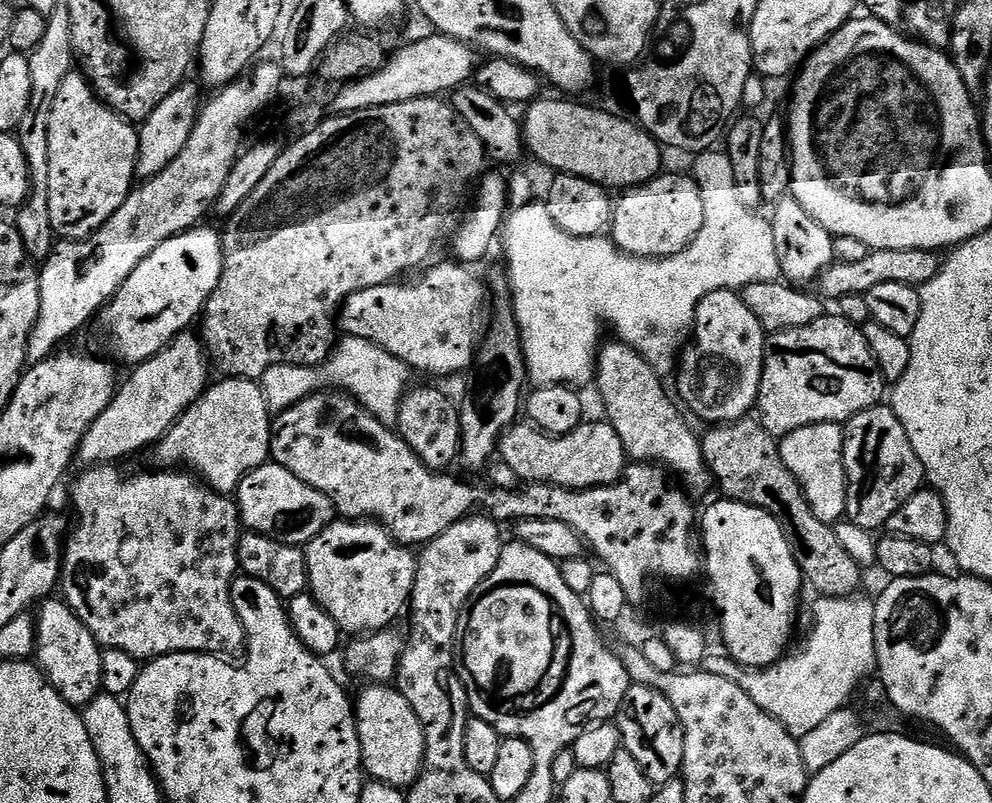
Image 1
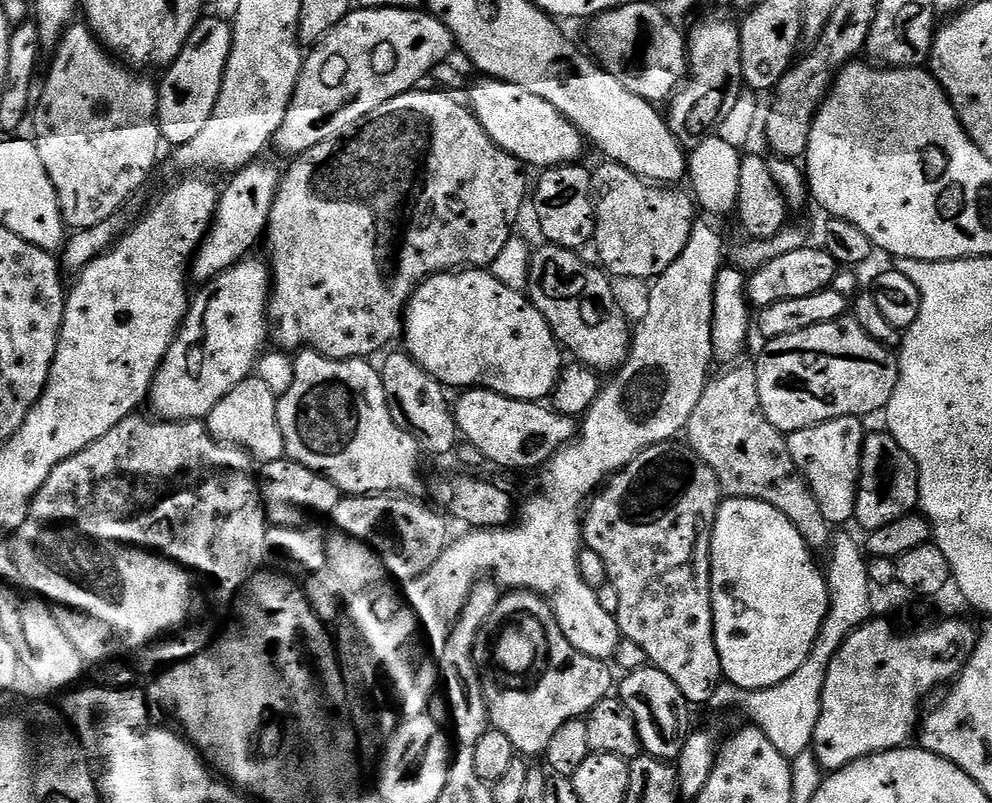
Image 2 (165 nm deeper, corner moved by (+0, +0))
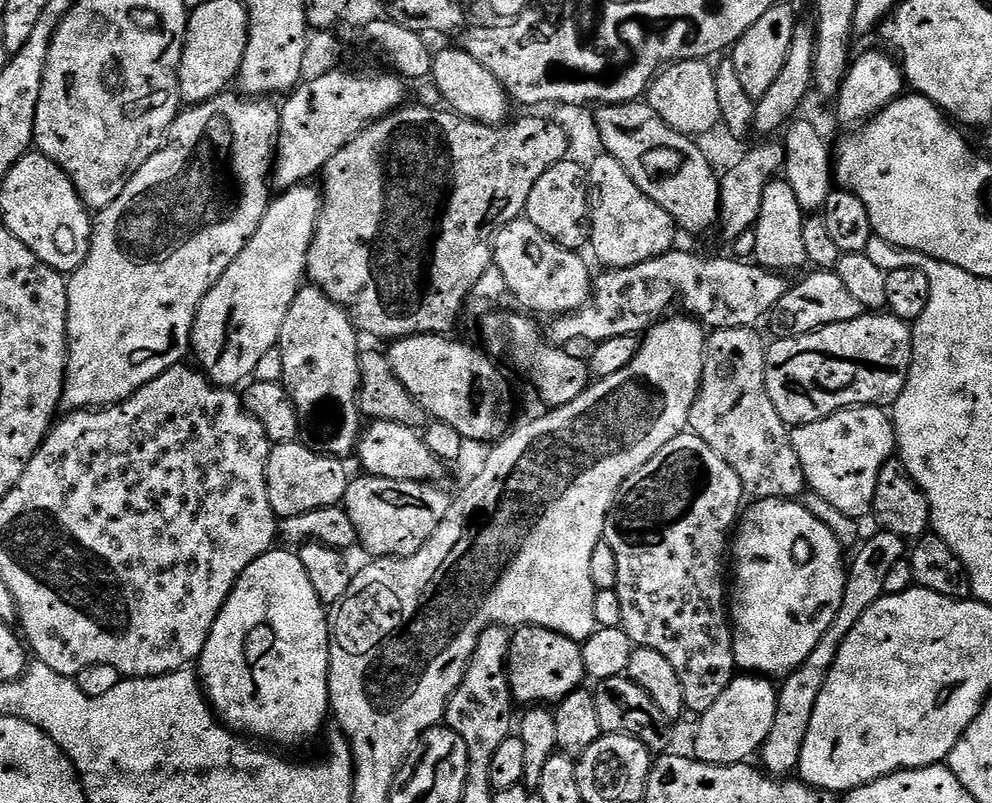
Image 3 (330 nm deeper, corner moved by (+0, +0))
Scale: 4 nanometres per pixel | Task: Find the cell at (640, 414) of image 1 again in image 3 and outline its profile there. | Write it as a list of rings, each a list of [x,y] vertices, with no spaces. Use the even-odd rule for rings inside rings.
[[[526,218],[510,222],[494,237],[494,267],[502,270],[503,287],[516,295],[516,300],[529,313],[541,312],[547,318],[576,312],[592,296],[594,272],[588,269],[579,251],[558,246],[538,226]]]

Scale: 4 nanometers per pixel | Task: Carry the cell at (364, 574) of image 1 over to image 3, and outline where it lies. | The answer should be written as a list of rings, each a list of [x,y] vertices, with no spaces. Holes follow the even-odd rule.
[[[360,474],[360,477],[349,479],[348,489],[342,501],[346,514],[350,514],[350,522],[354,522],[354,530],[359,547],[365,548],[372,558],[395,558],[414,554],[438,530],[442,518],[446,518],[450,496],[435,483],[423,480],[391,480],[381,476]]]

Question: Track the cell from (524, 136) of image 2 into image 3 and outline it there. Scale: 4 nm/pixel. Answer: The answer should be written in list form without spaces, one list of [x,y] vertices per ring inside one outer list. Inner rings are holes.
[[[456,46],[446,49],[445,52],[436,52],[432,61],[430,80],[431,83],[436,83],[441,98],[445,100],[443,103],[459,116],[493,126],[503,125],[509,119],[508,93],[500,85],[498,78],[494,78],[494,74],[490,74],[490,70],[486,70],[486,66],[478,62],[478,58],[470,58],[470,54],[464,51],[463,47]]]

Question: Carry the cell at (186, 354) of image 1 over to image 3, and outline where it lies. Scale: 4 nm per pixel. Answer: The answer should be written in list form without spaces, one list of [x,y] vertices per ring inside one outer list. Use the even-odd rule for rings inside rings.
[[[297,186],[281,191],[280,197],[277,200],[275,197],[269,203],[258,230],[250,238],[242,254],[234,258],[226,274],[218,278],[218,282],[209,290],[206,298],[202,298],[200,309],[196,311],[196,321],[192,327],[192,344],[197,360],[195,363],[212,383],[219,384],[221,388],[235,389],[249,378],[255,377],[259,360],[280,343],[282,322],[286,322],[286,313],[300,293],[308,270],[308,251],[316,233],[316,223],[320,221],[321,193],[308,187],[312,186]]]

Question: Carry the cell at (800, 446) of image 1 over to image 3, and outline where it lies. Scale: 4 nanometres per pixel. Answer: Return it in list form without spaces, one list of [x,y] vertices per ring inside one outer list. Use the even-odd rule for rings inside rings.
[[[865,406],[863,408],[844,408],[841,412],[836,412],[832,416],[822,418],[818,422],[810,422],[809,424],[801,424],[791,429],[792,445],[794,446],[794,454],[798,454],[798,462],[804,471],[804,483],[811,491],[818,494],[818,498],[826,498],[826,502],[830,502],[830,506],[834,506],[837,510],[842,510],[842,514],[846,514],[850,518],[863,521],[872,516],[872,503],[874,502],[874,490],[878,486],[878,474],[882,470],[882,466],[887,460],[893,459],[896,447],[896,428],[892,424],[891,415],[883,407]]]

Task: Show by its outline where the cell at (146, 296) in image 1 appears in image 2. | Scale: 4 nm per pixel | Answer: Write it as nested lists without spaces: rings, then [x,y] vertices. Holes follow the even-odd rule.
[[[253,162],[241,168],[231,177],[228,185],[223,185],[220,201],[216,207],[216,216],[208,227],[204,241],[196,250],[190,265],[190,276],[193,281],[207,282],[215,280],[228,268],[239,264],[249,255],[248,252],[256,243],[261,243],[265,235],[270,210],[274,206],[276,188],[280,184],[281,173],[276,172],[272,164]]]

